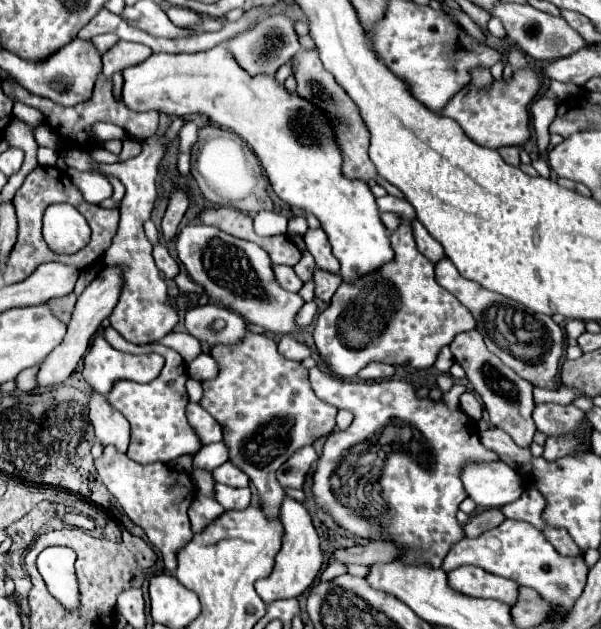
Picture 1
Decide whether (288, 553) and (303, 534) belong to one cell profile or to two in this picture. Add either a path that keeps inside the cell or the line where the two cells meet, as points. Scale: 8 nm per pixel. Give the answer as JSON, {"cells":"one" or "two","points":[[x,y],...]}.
{"cells":"one","points":[[298,546]]}

